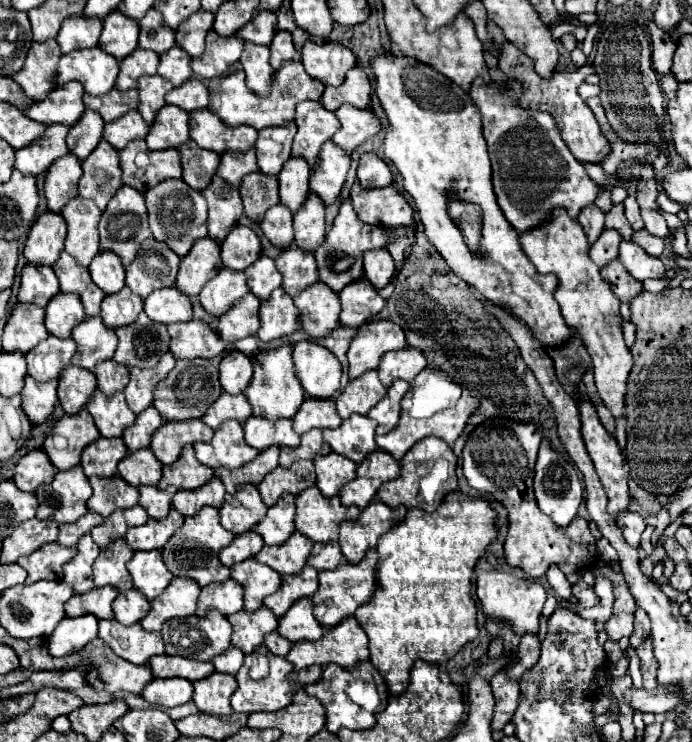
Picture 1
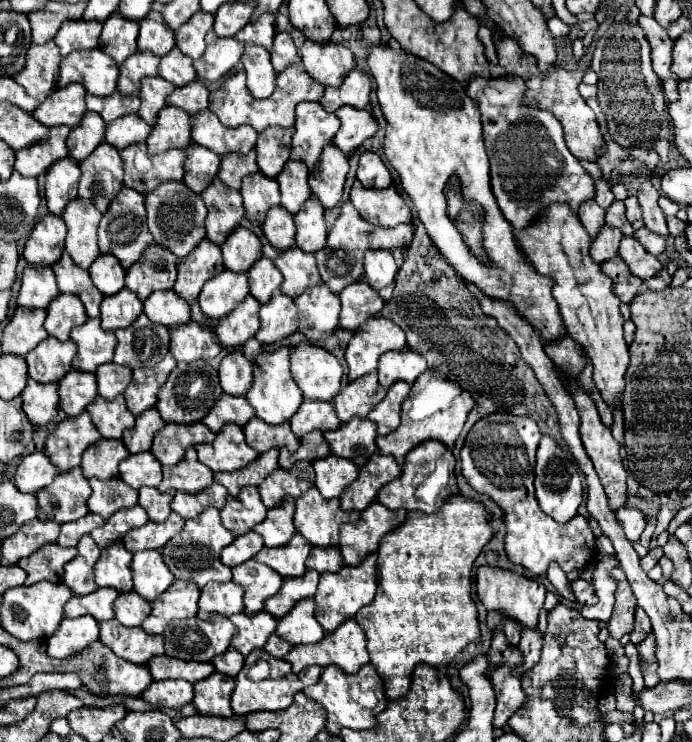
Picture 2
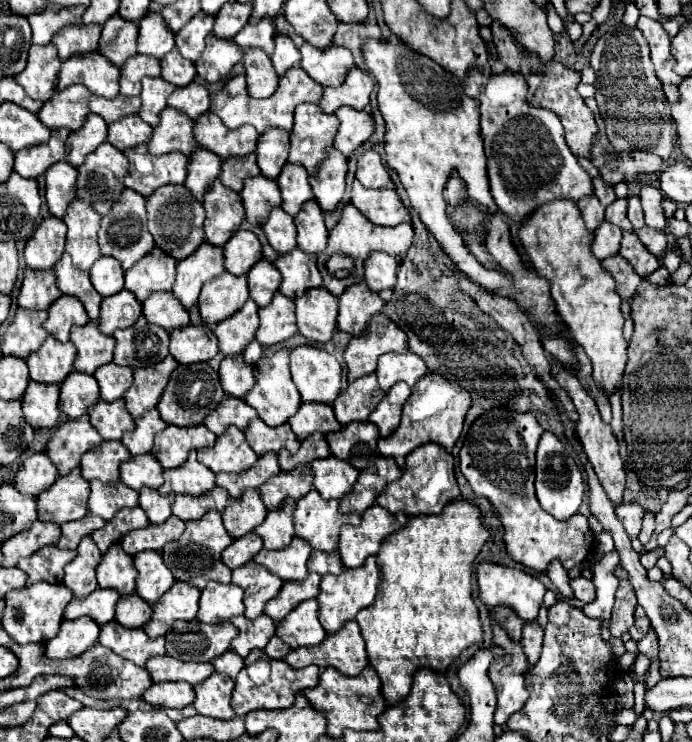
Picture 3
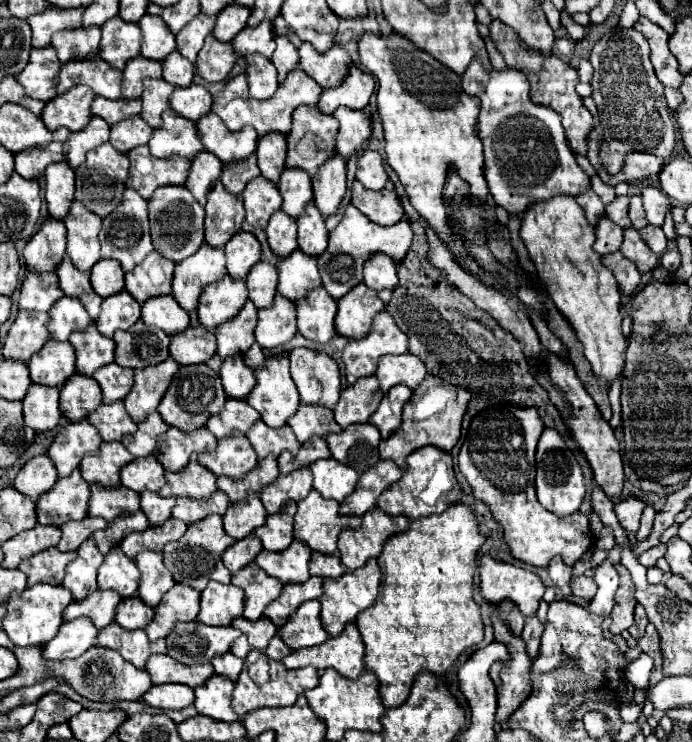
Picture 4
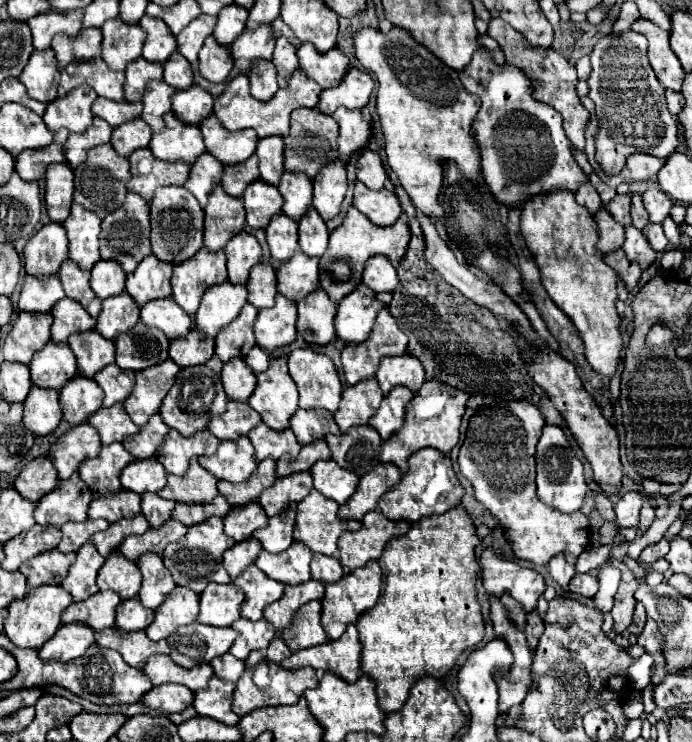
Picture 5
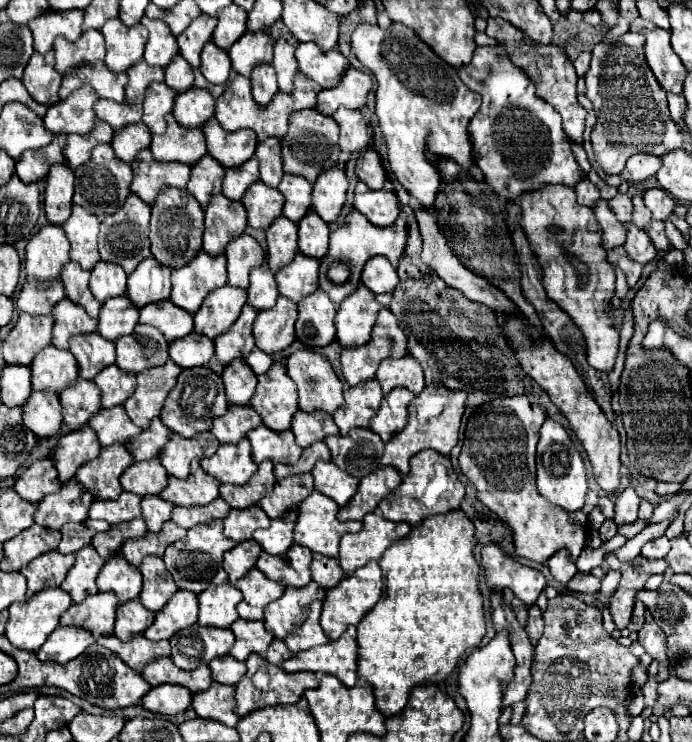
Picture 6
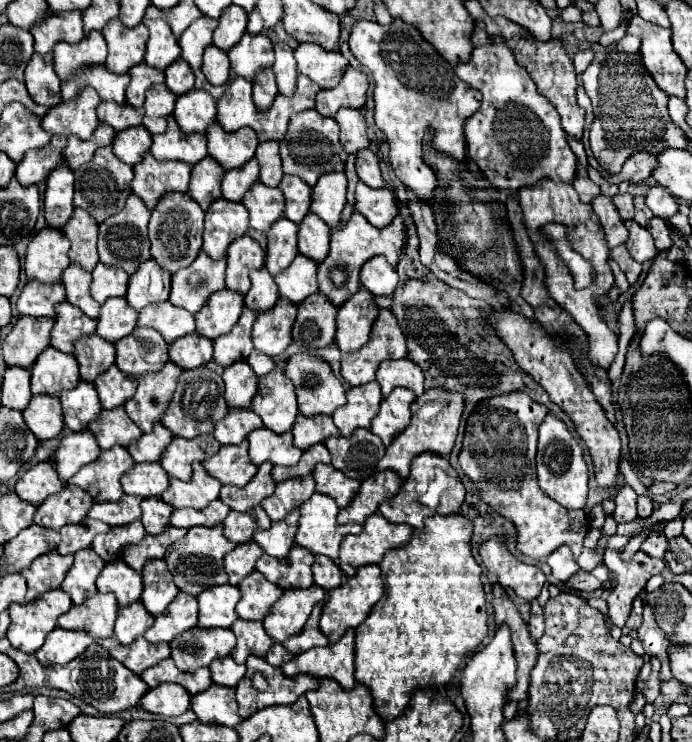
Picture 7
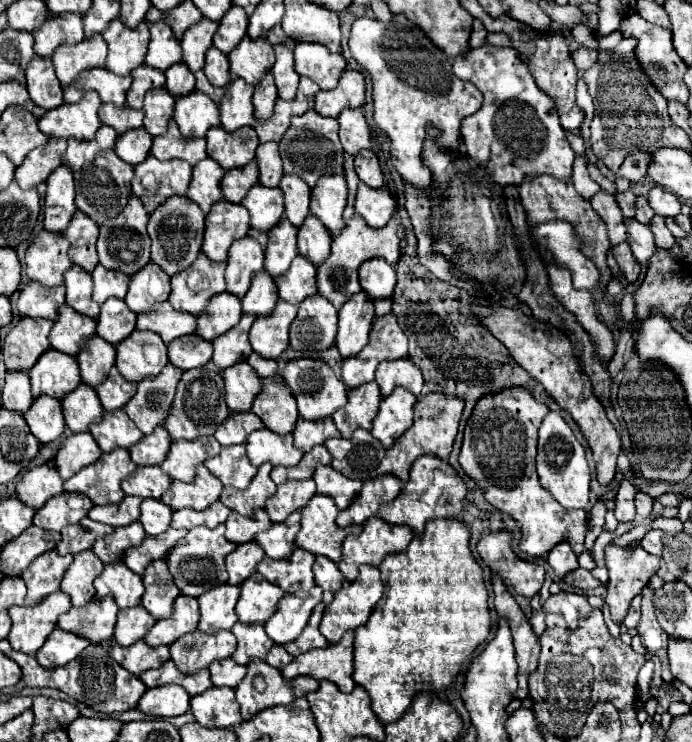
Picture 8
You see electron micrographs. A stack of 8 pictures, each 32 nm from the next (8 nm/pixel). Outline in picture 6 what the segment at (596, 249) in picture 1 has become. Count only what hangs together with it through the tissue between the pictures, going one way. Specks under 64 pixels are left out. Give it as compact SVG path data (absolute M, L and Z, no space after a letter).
M600 200L594 208L596 220L600 224L600 232L602 232L602 248L604 250L612 250L616 246L624 244L624 236L626 236L626 228L624 224L620 224L614 216L614 212L610 210L606 200Z

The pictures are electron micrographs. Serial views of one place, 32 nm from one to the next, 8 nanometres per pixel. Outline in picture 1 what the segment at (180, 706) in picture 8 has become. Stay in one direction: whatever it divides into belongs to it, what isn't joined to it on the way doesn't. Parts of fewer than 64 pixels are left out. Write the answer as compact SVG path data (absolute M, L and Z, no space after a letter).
M154 678L142 696L156 708L172 708L192 698L192 682L184 678Z

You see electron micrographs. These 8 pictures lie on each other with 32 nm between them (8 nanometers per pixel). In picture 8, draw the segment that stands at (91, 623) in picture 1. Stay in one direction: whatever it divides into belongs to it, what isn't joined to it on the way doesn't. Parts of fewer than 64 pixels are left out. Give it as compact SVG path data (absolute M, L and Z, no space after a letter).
M56 628L56 632L52 632L52 636L48 636L44 646L36 652L36 658L44 668L64 666L74 660L88 644L90 642L84 636Z

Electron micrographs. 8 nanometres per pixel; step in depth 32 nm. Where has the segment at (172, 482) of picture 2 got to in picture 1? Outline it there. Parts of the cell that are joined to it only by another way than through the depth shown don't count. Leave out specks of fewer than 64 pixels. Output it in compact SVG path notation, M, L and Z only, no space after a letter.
M186 444L182 448L182 454L178 460L170 466L164 466L162 480L158 482L158 488L176 486L180 490L194 490L204 486L212 478L212 468L200 464L194 456L194 448Z

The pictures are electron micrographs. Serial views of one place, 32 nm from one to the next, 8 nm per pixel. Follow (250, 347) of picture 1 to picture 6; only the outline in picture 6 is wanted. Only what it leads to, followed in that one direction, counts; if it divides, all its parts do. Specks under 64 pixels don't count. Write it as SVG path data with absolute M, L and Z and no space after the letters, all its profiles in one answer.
M254 348L254 350L248 354L246 364L254 370L254 374L264 374L264 372L268 372L268 368L272 366L272 358L270 358L268 354L260 352L258 348Z

